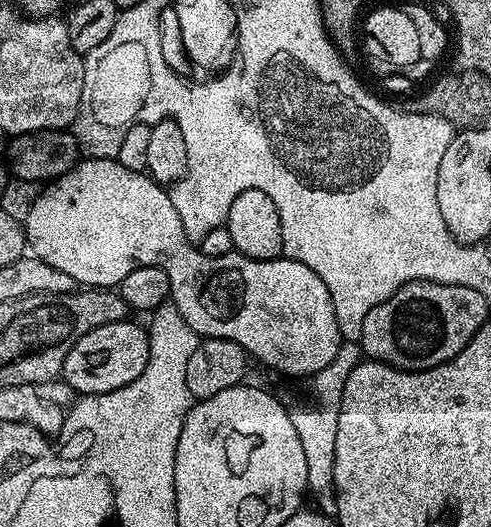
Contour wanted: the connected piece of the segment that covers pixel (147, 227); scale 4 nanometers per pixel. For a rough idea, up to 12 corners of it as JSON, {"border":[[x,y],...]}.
{"border":[[115,157],[44,184],[34,256],[83,287],[169,275],[200,338],[314,378],[329,287],[282,255],[205,255]]}

